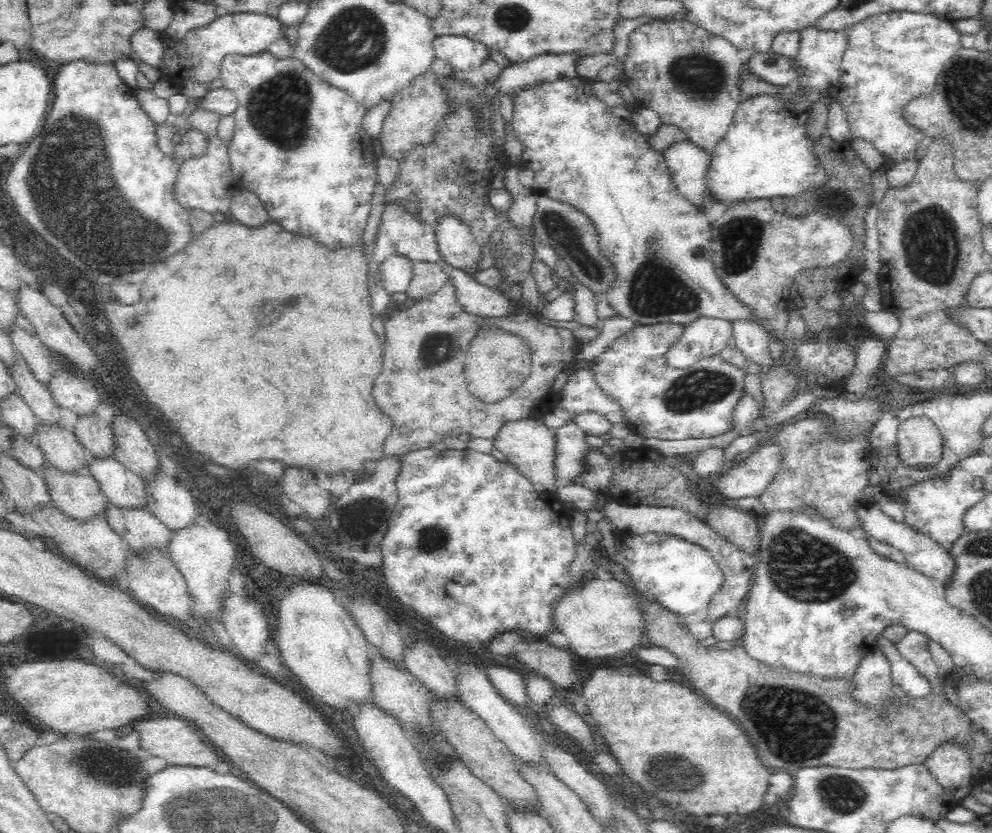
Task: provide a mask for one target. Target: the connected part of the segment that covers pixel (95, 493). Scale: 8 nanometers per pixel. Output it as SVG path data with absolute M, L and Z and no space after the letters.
M46 460L42 476L46 480L52 502L66 514L76 518L94 514L94 510L104 514L108 498L102 494L98 478L92 476L88 468L74 468L72 472L64 472Z

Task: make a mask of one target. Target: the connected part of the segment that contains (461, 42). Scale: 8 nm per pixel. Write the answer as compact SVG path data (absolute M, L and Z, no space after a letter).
M460 34L436 36L434 52L436 52L436 58L444 60L458 74L478 70L492 58L490 50L484 42L476 42L468 36L460 36Z

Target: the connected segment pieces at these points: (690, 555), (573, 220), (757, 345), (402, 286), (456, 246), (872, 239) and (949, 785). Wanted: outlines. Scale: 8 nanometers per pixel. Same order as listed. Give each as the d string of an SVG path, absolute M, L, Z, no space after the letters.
M618 530L614 534L612 558L622 562L640 590L658 598L666 608L678 612L680 616L694 614L698 610L708 610L714 594L718 594L726 582L722 566L714 556L696 544L674 536L660 534L632 534L628 530Z
M542 196L538 200L534 226L536 226L536 238L540 238L542 244L552 246L556 254L562 258L562 262L572 270L572 276L580 284L586 284L598 300L602 300L602 296L606 296L614 288L614 284L618 282L618 270L614 262L602 252L600 234L596 230L596 224L590 220L590 216L586 216L584 212L576 210L566 202Z
M734 322L734 338L738 348L742 350L746 364L758 364L762 368L776 368L778 362L770 356L770 338L760 326L754 326L750 322Z
M388 254L382 262L380 262L380 284L384 286L384 290L388 294L394 292L406 292L412 276L414 276L414 266L416 262L412 262L408 256L404 254Z
M446 218L438 226L438 248L442 250L442 256L456 266L456 270L462 270L466 276L472 276L482 272L482 252L484 248L474 242L468 228L452 218Z
M870 208L866 216L866 230L868 230L868 240L866 240L866 272L860 276L860 282L872 284L868 288L868 294L862 298L862 304L868 310L882 310L882 292L876 286L878 284L878 274L882 270L882 260L880 260L880 232L878 232L878 210Z
M940 746L922 762L922 766L948 792L948 798L954 804L970 796L974 768L958 746Z

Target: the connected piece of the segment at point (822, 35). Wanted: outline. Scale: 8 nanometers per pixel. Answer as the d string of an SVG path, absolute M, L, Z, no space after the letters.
M800 30L800 52L798 62L802 66L802 78L796 86L812 86L828 90L830 84L840 84L842 60L846 54L844 30Z

